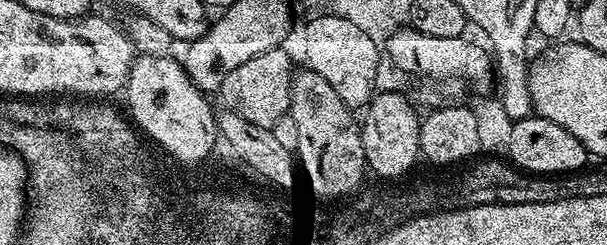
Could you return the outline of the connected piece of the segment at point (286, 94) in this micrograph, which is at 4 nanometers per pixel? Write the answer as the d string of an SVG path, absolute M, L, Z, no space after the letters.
M277 48L270 52L262 52L262 56L253 56L239 68L234 68L226 80L222 80L218 97L224 101L227 109L234 111L242 120L250 120L250 124L270 128L284 114L288 113L290 104L290 88L294 65L287 49Z

